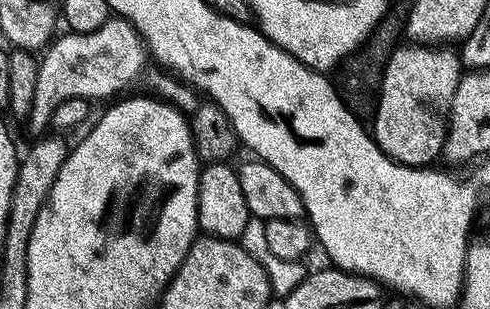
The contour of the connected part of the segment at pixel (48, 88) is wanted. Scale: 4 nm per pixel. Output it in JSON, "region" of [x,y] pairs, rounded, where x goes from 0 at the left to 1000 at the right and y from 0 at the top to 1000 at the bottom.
{"region":[[[222,55],[208,87],[200,87],[200,100],[139,100],[133,110],[133,120],[116,117],[80,188],[69,346],[61,346],[61,372],[53,385],[59,424],[73,430],[65,437],[88,434],[104,408],[116,346],[143,320],[235,317],[241,307],[235,301],[257,285],[267,262],[280,265],[288,252],[298,223],[294,194],[300,201],[306,184],[286,107],[253,55]]]}

